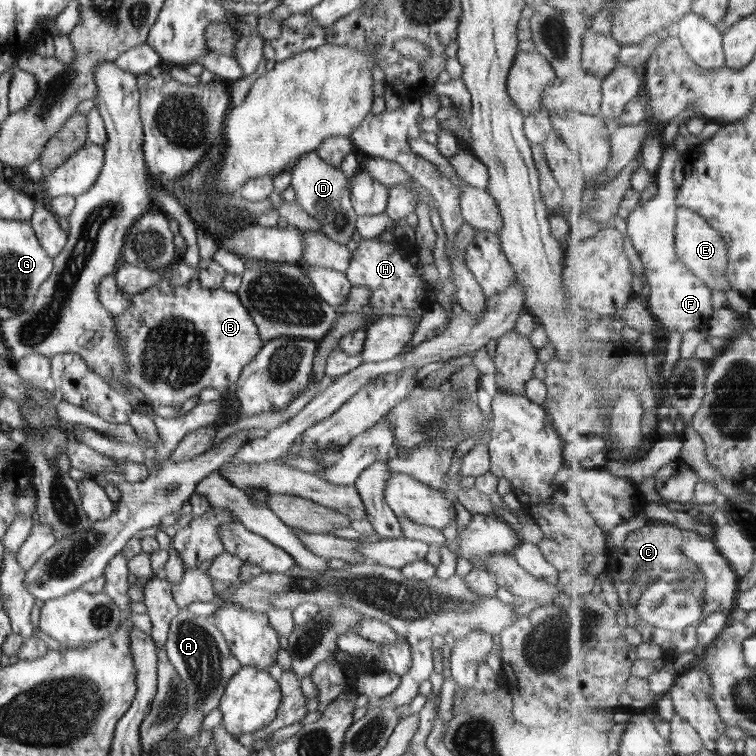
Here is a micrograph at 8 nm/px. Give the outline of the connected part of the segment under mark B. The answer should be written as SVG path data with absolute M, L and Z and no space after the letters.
M162 275L161 279L139 293L131 295L131 305L123 312L114 315L115 330L125 350L125 378L139 388L146 400L162 406L180 406L204 388L220 391L232 388L246 366L264 346L258 335L257 325L242 306L236 293L219 287L202 287L200 279L190 279L186 284L173 285L171 278Z

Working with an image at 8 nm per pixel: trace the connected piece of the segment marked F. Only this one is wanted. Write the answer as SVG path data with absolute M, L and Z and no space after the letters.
M665 149L656 173L656 180L660 184L660 192L654 198L636 206L636 211L630 218L626 218L627 234L630 236L634 248L641 258L644 275L650 286L650 295L646 298L648 307L661 319L669 332L700 329L707 331L713 325L717 303L712 297L713 288L700 275L696 274L681 258L677 247L677 234L680 226L679 198L681 187L676 180L676 166L678 154L673 149Z

